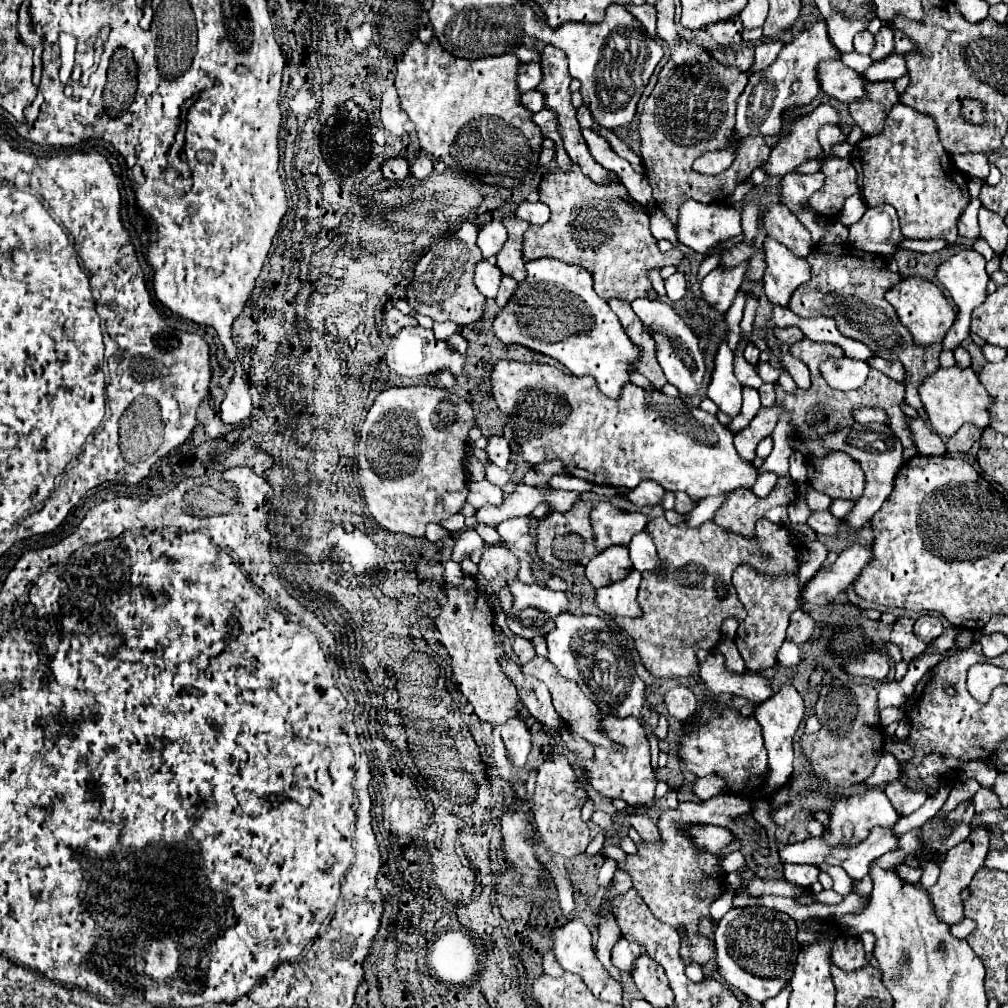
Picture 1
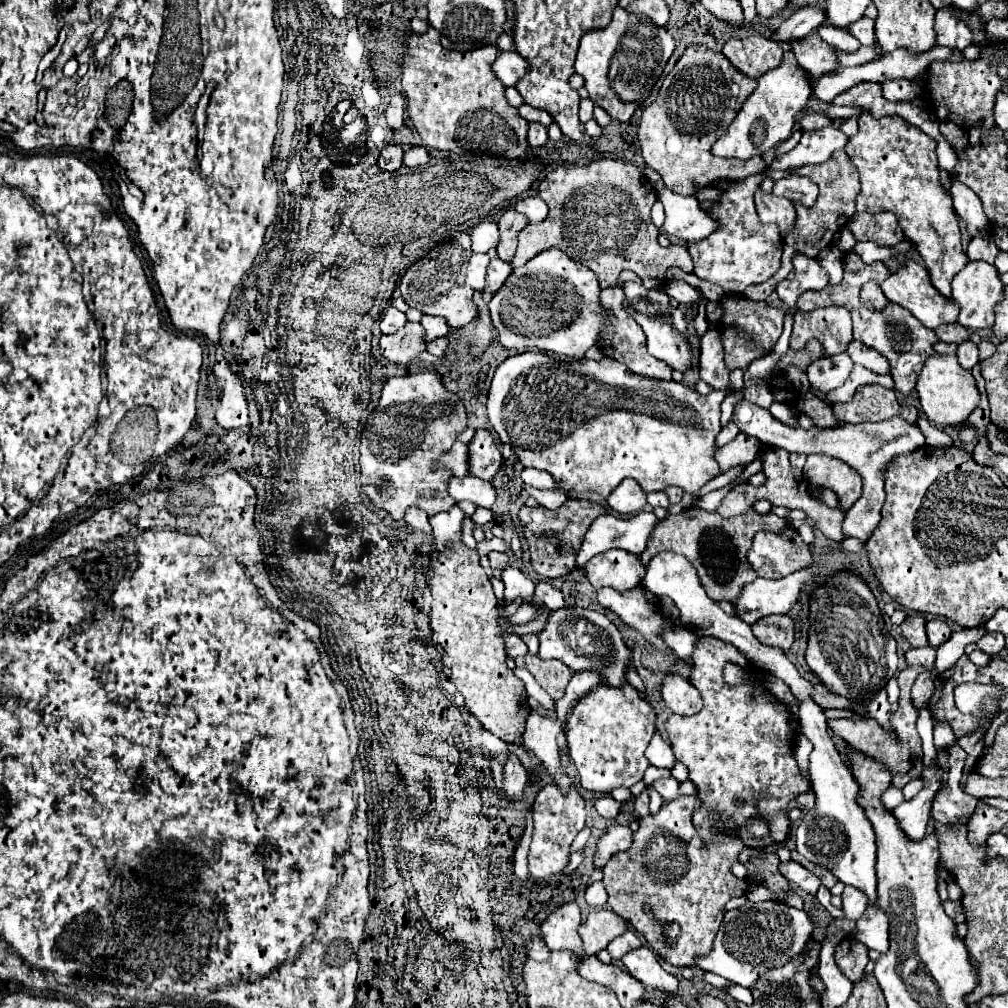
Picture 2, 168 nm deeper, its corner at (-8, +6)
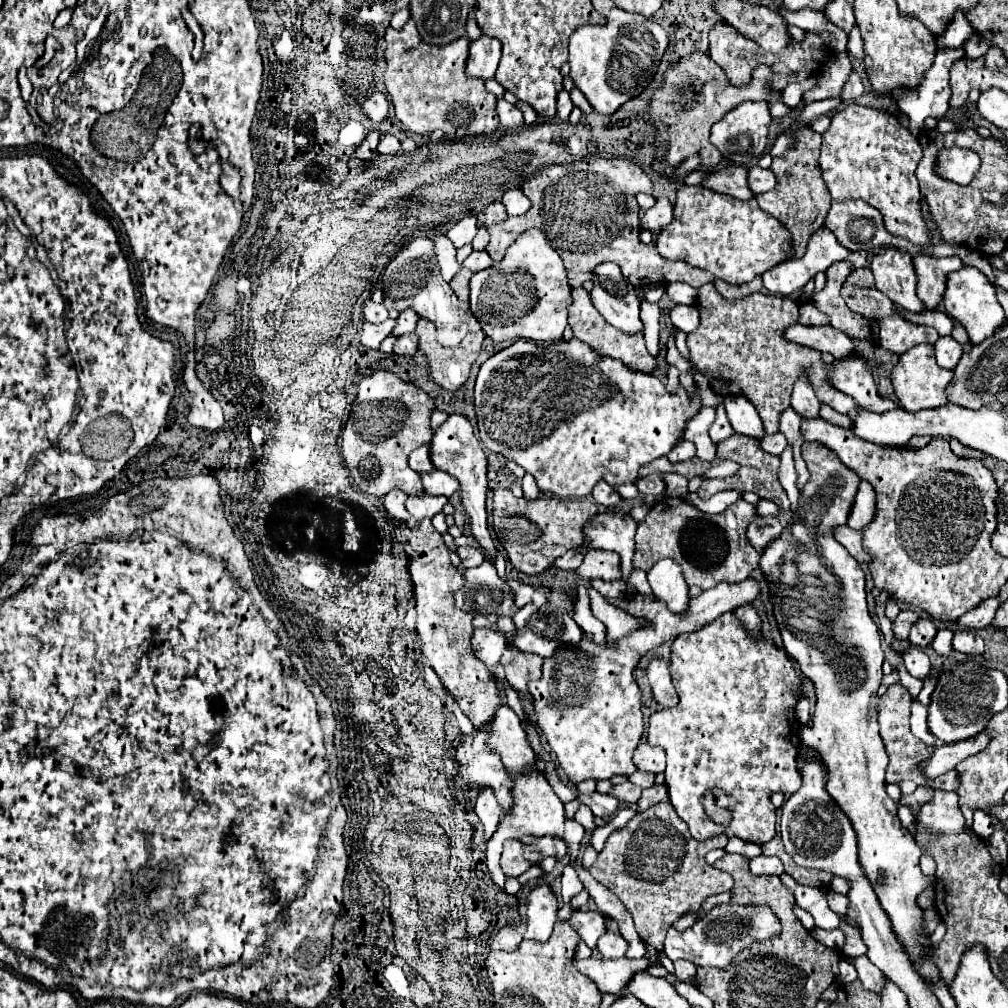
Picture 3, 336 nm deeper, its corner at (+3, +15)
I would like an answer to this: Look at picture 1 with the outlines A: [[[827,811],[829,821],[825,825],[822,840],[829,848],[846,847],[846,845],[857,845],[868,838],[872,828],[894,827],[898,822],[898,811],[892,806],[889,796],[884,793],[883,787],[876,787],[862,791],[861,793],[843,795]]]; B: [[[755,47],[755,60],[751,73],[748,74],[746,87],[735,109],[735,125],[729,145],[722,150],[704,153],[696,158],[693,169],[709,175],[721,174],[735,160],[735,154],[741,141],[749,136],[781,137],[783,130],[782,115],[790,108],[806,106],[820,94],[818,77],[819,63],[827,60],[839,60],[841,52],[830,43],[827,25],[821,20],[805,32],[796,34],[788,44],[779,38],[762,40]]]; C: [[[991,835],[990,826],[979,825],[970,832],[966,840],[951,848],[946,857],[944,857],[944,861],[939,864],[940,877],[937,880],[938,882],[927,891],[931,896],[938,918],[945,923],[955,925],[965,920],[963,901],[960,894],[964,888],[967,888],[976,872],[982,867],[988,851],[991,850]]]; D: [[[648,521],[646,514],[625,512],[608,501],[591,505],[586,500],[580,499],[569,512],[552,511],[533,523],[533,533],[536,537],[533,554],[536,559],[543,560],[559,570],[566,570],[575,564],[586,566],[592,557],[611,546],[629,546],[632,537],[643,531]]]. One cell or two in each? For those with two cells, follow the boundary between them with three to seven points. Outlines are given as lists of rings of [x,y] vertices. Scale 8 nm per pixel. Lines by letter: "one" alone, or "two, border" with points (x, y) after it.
A: one
B: two, border (785, 44), (766, 67), (751, 73)
C: one
D: two, border (591, 505), (589, 507), (588, 520), (593, 532), (594, 549), (597, 552)

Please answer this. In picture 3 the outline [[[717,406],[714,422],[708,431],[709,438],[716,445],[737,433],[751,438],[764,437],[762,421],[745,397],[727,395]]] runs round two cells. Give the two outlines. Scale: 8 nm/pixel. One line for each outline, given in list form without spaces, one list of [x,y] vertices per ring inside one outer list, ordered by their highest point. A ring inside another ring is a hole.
[[[727,395],[723,405],[735,434],[739,433],[751,438],[764,437],[762,421],[753,404],[750,404],[750,401],[746,400],[745,397]]]
[[[721,402],[721,404],[719,403],[717,406],[714,422],[711,424],[711,427],[709,427],[710,429],[708,431],[709,438],[711,438],[711,441],[713,441],[713,443],[716,445],[717,443],[724,441],[735,434],[735,430],[730,426],[730,423],[727,419],[723,402]]]

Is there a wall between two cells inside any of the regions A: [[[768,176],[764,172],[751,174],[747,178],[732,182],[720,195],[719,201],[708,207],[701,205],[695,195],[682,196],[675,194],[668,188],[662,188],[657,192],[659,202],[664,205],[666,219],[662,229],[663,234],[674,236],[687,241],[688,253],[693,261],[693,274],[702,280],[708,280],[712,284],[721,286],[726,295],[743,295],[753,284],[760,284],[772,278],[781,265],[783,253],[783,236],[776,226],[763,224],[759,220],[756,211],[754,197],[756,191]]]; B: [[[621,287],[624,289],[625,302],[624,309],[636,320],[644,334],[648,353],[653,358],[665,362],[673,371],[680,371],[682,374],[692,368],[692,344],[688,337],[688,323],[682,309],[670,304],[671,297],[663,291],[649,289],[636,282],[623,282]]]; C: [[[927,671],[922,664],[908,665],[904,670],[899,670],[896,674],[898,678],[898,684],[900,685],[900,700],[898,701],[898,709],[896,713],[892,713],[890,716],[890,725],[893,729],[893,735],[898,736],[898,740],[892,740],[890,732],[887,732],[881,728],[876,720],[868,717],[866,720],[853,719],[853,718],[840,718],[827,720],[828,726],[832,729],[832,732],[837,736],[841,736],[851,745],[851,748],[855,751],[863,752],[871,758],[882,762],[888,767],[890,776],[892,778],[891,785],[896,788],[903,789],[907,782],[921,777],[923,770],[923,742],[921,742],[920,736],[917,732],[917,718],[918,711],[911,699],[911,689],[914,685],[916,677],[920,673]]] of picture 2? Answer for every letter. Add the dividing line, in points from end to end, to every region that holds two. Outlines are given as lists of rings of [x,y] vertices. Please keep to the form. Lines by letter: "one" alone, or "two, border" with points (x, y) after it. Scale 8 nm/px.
A: two, border (708, 207), (707, 210), (719, 221), (719, 227), (702, 240), (687, 243)
B: one
C: one

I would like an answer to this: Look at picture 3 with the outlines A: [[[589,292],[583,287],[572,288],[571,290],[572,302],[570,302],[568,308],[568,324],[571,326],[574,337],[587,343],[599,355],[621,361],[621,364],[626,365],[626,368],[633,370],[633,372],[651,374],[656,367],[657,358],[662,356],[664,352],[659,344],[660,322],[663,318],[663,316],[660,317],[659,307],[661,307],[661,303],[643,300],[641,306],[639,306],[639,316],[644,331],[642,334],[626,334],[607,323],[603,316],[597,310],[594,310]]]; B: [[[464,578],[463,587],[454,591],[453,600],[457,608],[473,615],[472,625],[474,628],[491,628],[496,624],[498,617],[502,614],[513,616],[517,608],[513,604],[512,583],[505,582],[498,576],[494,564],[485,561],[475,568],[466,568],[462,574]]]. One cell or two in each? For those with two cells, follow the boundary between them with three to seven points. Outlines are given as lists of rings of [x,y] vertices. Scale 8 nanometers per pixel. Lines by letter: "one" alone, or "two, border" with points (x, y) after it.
A: two, border (642, 333), (645, 343), (644, 347), (656, 359)
B: one

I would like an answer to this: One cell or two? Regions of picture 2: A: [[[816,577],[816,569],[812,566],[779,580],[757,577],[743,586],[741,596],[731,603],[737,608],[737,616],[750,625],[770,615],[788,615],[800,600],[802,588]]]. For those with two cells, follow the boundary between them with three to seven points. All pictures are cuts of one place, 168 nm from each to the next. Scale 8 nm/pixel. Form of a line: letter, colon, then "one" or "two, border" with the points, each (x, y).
A: one

